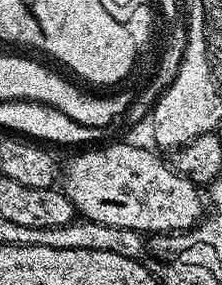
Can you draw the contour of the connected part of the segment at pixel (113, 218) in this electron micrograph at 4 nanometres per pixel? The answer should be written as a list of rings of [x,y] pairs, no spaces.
[[[107,143],[93,145],[80,153],[70,154],[73,156],[60,168],[60,190],[73,202],[73,210],[80,218],[90,219],[99,225],[115,225],[119,229],[131,229],[142,233],[184,233],[201,222],[203,191],[198,184],[173,170],[166,160],[164,163],[156,155],[156,150],[148,151],[147,148],[136,147],[133,143]]]

